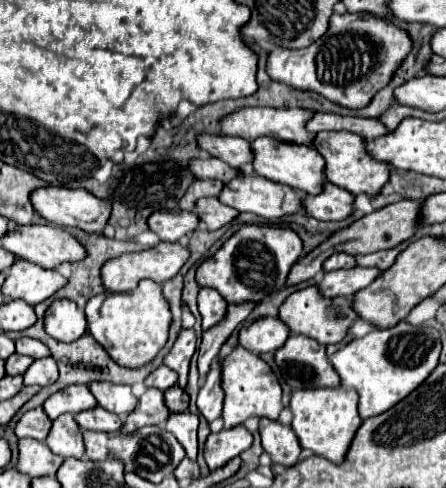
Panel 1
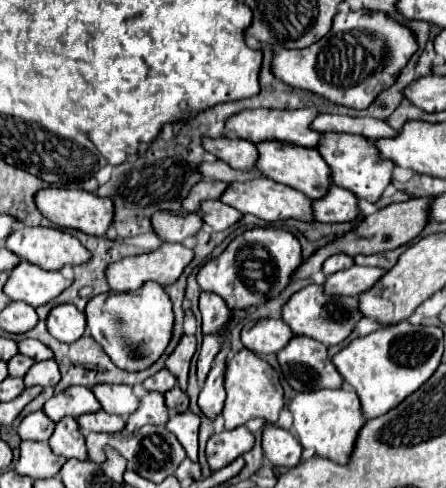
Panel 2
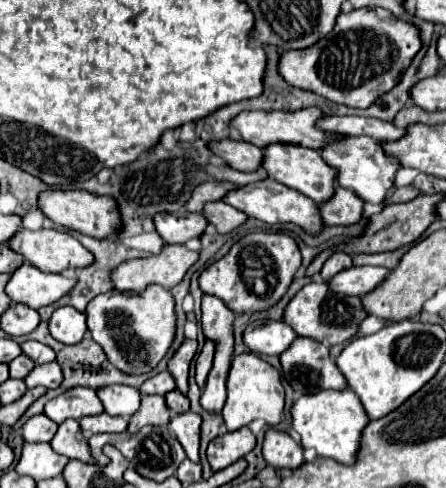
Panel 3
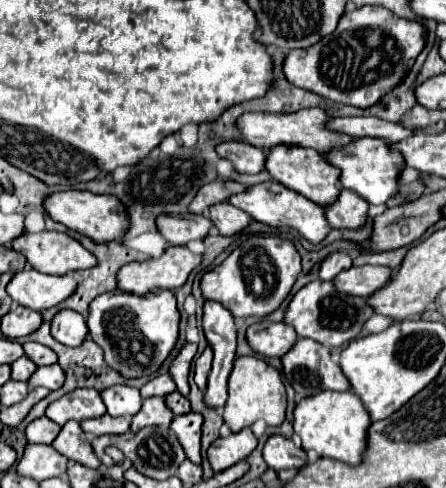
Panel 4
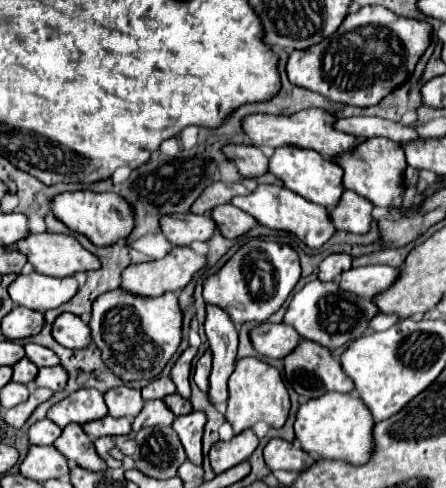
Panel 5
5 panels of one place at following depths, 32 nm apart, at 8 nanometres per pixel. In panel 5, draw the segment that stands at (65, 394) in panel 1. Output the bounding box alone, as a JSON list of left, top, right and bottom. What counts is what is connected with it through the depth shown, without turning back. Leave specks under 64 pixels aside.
[48,388,108,428]

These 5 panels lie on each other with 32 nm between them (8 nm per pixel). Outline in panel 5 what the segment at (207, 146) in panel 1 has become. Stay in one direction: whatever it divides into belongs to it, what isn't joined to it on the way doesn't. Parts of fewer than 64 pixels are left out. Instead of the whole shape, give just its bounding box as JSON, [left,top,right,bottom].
[222,144,268,178]

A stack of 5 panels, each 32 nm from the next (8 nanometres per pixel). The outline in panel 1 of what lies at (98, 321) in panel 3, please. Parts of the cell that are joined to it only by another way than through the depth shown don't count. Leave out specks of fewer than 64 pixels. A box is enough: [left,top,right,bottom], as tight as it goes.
[86,280,172,368]

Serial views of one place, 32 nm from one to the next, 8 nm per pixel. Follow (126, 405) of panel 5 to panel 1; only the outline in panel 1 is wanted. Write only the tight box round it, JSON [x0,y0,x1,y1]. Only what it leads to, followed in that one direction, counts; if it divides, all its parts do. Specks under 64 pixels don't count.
[88,382,138,418]

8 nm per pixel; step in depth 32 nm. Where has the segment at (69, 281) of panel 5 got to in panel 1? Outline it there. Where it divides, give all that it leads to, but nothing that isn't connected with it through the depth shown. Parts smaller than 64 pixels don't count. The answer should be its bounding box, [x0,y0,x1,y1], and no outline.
[2,258,66,306]

